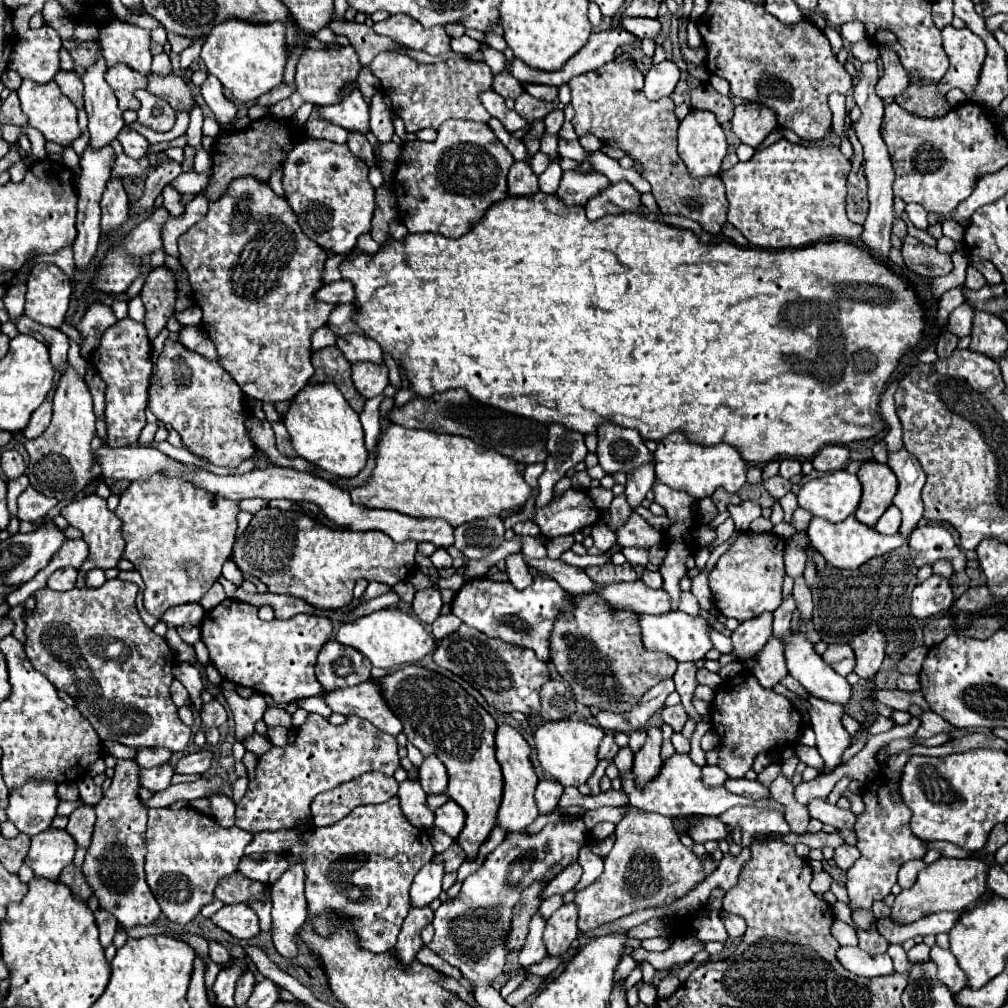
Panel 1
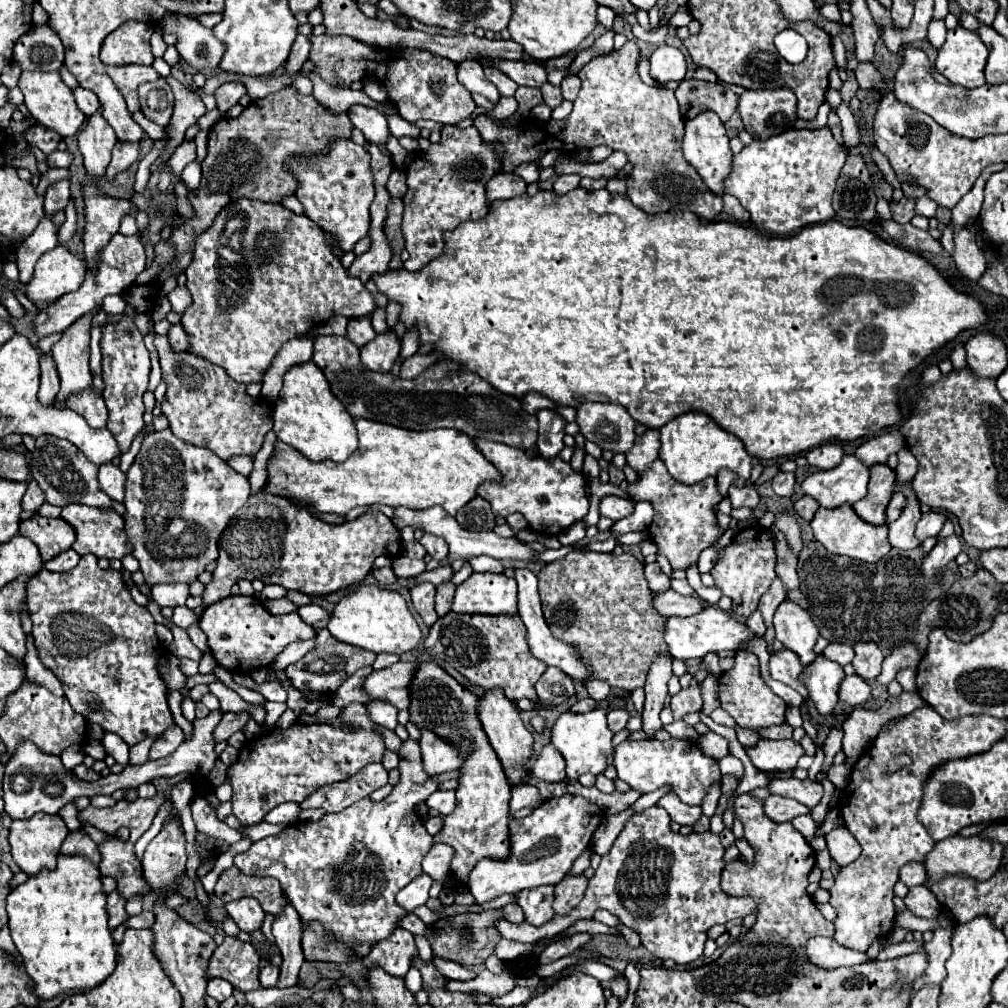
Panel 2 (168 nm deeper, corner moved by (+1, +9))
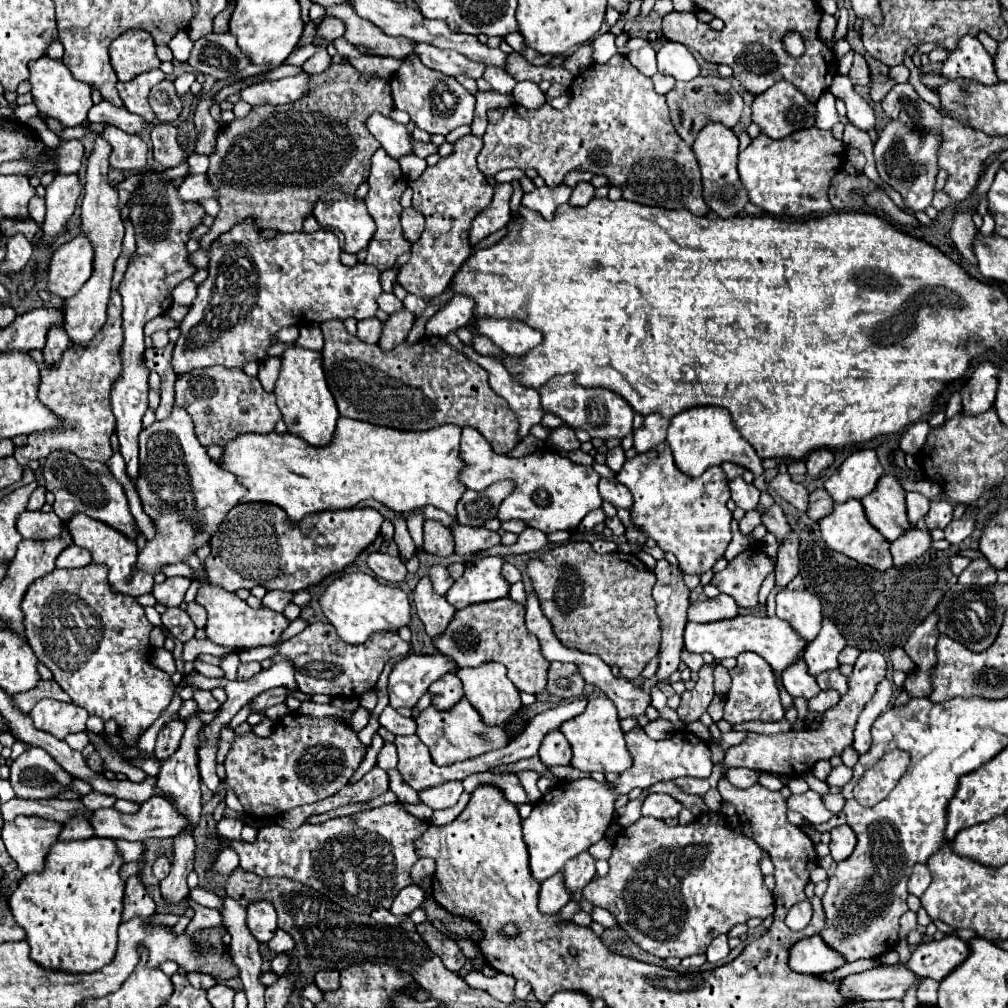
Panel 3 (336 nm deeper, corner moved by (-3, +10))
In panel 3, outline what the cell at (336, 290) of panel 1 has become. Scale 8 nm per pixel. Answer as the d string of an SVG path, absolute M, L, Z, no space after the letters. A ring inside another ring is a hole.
M378 148L372 156L372 166L370 166L370 176L368 176L368 184L370 184L370 192L366 196L366 206L368 206L368 212L370 216L374 218L378 230L374 234L374 238L370 240L370 246L368 246L368 256L366 256L366 264L372 264L376 266L378 270L388 270L394 266L396 258L404 252L410 250L410 242L404 240L402 236L402 228L400 228L400 212L402 212L402 206L400 206L400 196L406 188L406 178L400 170L400 164L398 160L390 158L382 148Z

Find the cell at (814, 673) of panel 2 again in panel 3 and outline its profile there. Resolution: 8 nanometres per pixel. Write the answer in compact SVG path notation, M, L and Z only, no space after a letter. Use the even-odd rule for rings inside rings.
M824 618L820 634L804 650L808 674L816 678L824 670L836 670L840 666L838 654L842 652L844 646L846 646L846 642L844 642L842 634L838 632L838 628L828 618Z

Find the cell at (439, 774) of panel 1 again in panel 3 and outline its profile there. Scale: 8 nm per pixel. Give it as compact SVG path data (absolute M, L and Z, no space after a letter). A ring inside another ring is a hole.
M462 700L462 704L458 704L458 708L452 708L450 712L438 712L436 708L430 708L430 706L422 710L420 716L416 718L416 724L418 724L416 734L428 746L436 766L450 766L454 762L476 758L488 750L506 746L510 742L508 734L518 722L522 722L520 712L518 716L514 716L514 720L510 720L506 728L488 728L486 724L482 724L482 718L478 718L478 712L472 708L472 704L468 700Z

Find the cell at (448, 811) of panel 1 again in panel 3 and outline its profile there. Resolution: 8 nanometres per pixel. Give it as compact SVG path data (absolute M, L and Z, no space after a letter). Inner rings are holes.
M446 782L446 784L440 784L436 788L430 788L426 792L420 792L420 800L430 806L432 810L442 810L442 808L452 808L456 806L460 794L464 792L462 788L462 782Z

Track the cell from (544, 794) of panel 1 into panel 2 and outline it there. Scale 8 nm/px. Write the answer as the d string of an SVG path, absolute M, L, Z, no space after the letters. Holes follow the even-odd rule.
M546 743L542 747L542 751L536 757L536 763L532 767L532 773L540 779L546 779L550 783L554 781L564 781L566 779L566 771L564 771L564 759L562 755L554 749L554 745Z

